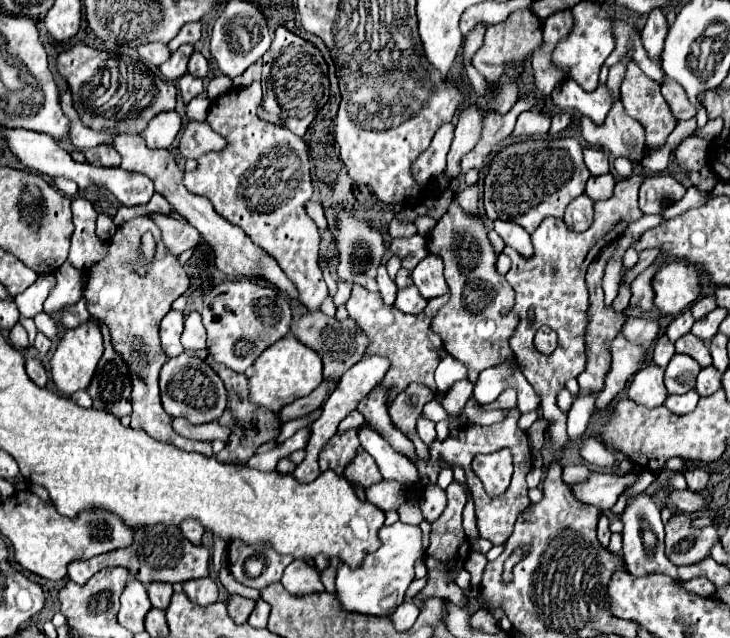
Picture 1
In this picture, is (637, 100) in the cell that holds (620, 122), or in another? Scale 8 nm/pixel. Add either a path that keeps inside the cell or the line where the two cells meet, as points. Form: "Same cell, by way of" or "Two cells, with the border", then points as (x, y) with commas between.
Two cells, with the border (619, 98), (623, 103), (626, 113), (632, 119), (638, 121), (645, 131), (645, 143), (643, 144), (643, 152), (645, 153)

